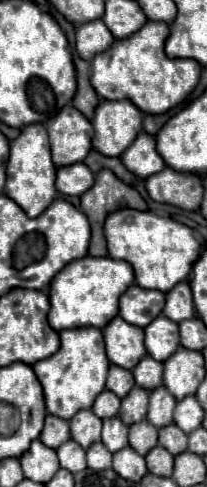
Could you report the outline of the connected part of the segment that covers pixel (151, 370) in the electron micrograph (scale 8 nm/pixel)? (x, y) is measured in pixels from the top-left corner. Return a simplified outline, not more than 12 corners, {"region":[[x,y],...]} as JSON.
{"region":[[149,355],[133,369],[141,389],[157,389],[163,365]]}

